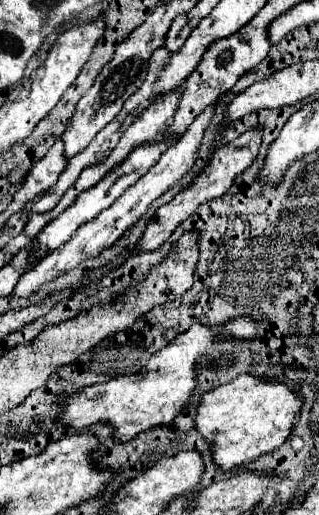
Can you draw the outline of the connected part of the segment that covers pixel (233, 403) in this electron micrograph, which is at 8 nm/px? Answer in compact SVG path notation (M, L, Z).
M242 374L234 382L202 396L194 426L212 444L214 462L222 470L232 470L280 448L296 426L302 404L302 396L288 382Z

